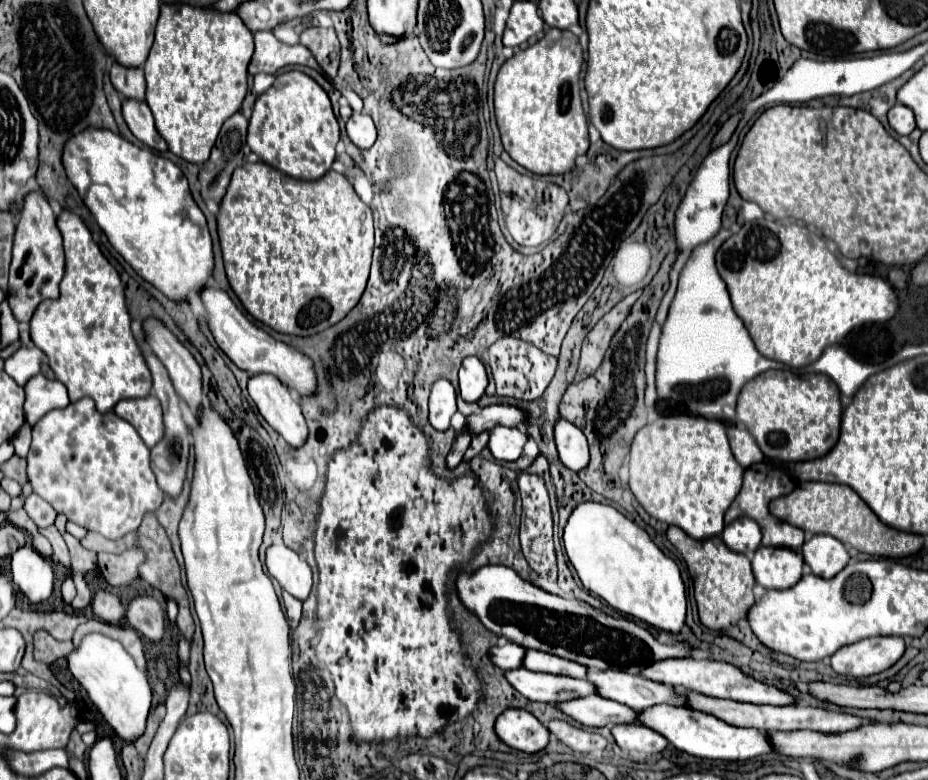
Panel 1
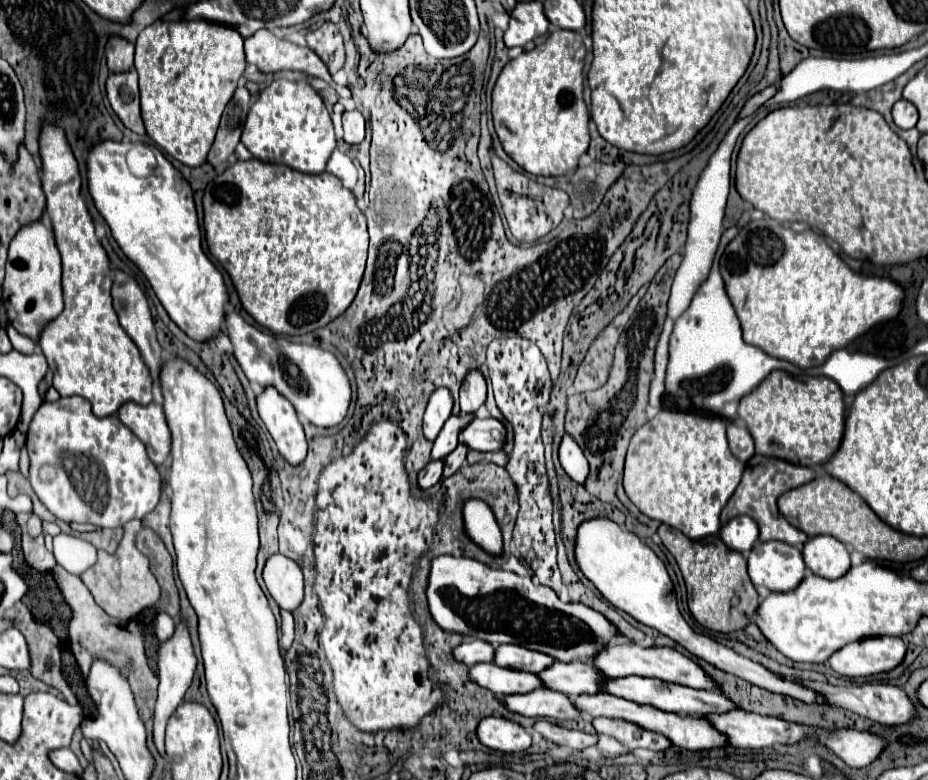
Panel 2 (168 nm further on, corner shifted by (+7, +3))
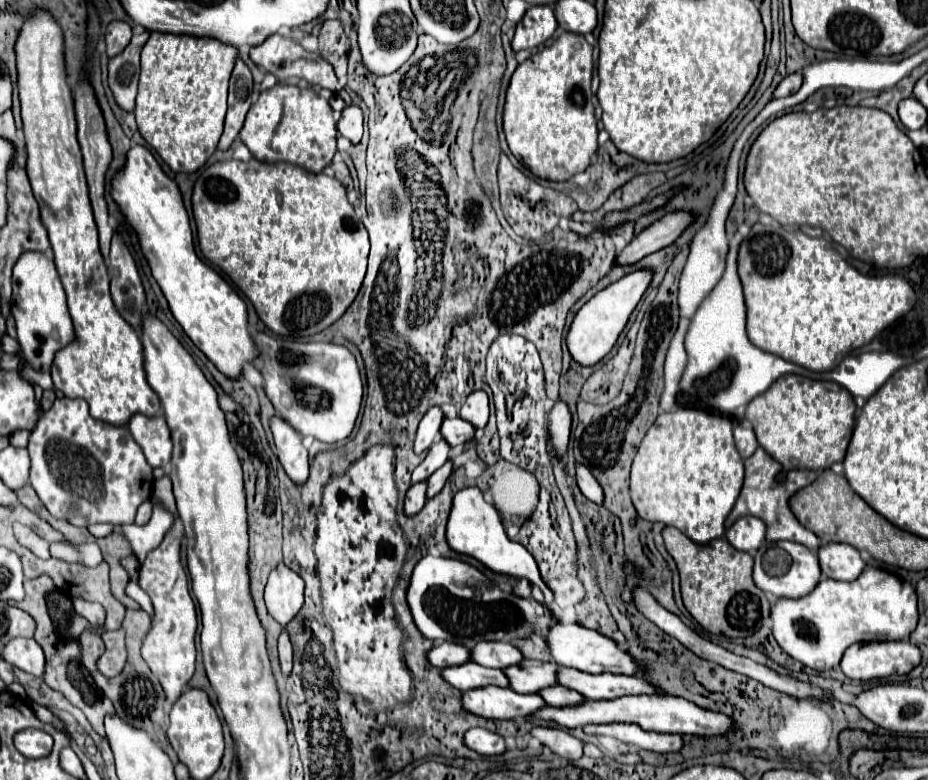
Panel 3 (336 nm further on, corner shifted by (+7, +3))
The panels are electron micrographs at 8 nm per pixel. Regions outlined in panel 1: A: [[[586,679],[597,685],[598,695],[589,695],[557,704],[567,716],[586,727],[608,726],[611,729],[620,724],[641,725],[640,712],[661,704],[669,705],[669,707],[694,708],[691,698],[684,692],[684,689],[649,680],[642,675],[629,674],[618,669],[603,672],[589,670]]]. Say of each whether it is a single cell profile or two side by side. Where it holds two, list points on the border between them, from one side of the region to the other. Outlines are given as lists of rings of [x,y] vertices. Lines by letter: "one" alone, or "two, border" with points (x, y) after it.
A: two, border (597, 695), (624, 703), (639, 713)

